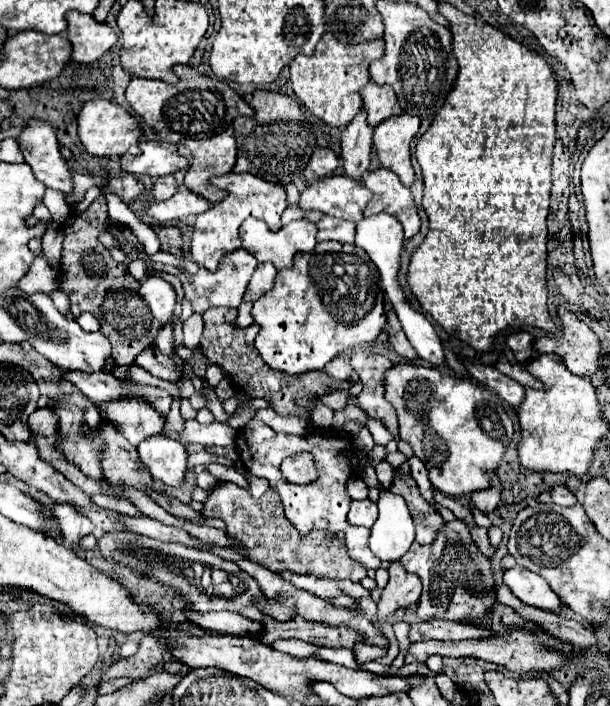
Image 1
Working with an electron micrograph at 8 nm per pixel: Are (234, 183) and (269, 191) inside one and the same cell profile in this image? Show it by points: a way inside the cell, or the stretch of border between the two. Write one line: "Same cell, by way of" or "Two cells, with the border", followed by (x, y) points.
Same cell, by way of (252, 189)

